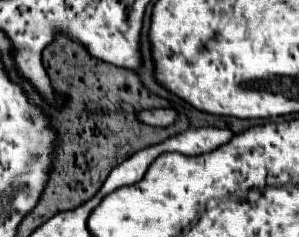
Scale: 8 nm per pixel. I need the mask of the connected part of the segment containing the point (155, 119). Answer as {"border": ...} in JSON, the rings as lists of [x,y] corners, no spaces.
{"border":[[[147,109],[147,111],[139,111],[137,119],[145,125],[167,127],[177,119],[177,113],[173,109]]]}

